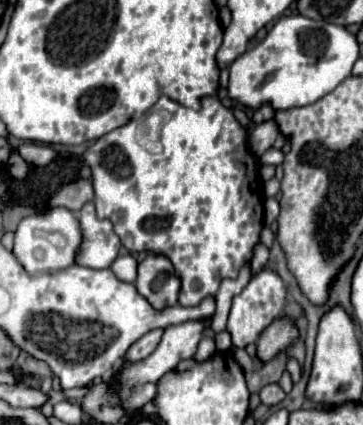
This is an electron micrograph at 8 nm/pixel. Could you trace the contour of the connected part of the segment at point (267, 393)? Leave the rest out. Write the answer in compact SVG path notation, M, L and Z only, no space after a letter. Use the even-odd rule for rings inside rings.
M265 385L259 395L261 395L261 403L269 405L269 407L279 405L285 399L285 393L283 393L283 389L279 385Z

